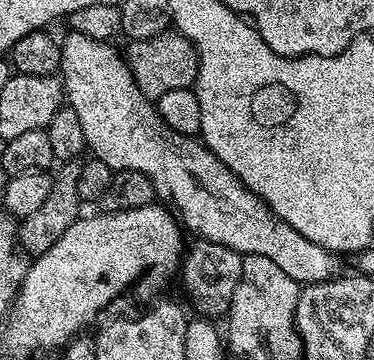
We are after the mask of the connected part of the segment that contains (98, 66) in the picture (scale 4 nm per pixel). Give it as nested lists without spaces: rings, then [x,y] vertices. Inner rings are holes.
[[[77,31],[63,36],[60,44],[60,71],[66,103],[74,109],[74,113],[78,113],[82,133],[86,133],[87,150],[95,158],[104,161],[113,173],[133,171],[150,177],[156,190],[156,199],[167,204],[189,232],[197,231],[195,234],[199,238],[226,245],[239,255],[270,257],[270,261],[274,261],[274,265],[278,265],[286,277],[301,285],[333,278],[337,274],[337,256],[322,245],[314,245],[314,241],[306,241],[306,237],[302,237],[294,225],[286,225],[286,221],[279,219],[270,205],[262,201],[262,197],[254,194],[229,167],[222,165],[220,158],[205,147],[199,138],[174,133],[174,129],[170,129],[170,125],[166,125],[166,121],[162,121],[156,112],[155,102],[147,99],[142,89],[138,89],[125,56],[121,52],[119,55],[112,46],[111,42],[91,39]]]

